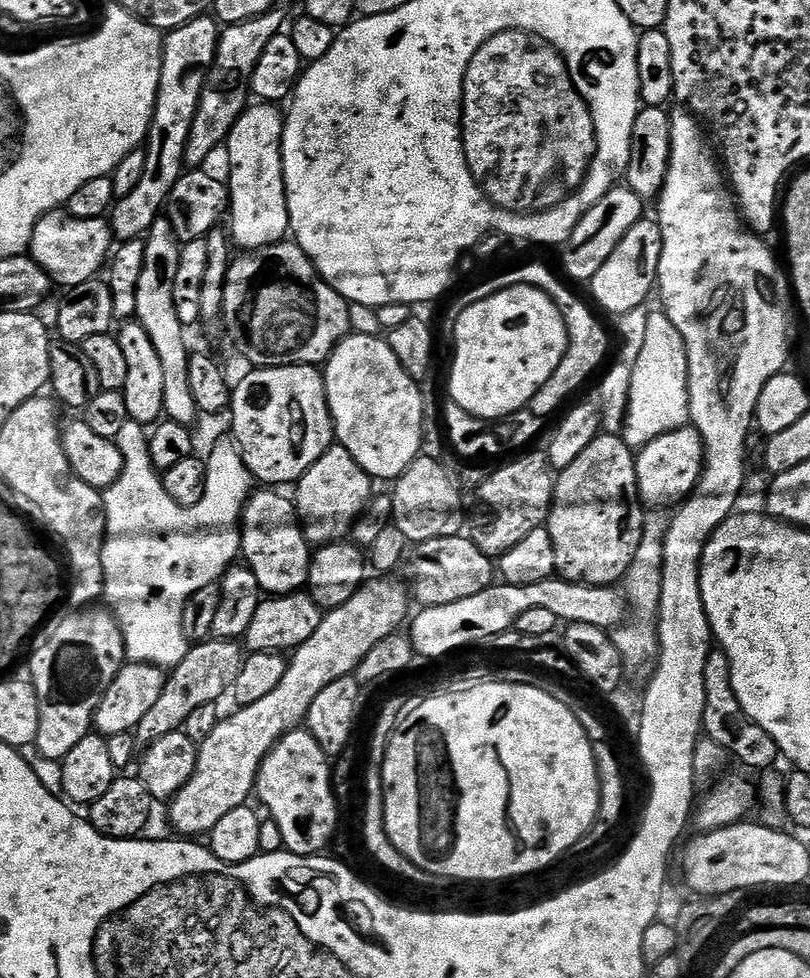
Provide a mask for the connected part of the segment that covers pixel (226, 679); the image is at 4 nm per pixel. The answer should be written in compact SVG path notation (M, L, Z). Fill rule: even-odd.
M208 638L197 646L189 647L186 658L167 673L164 689L151 710L142 718L142 722L134 729L134 735L141 745L153 744L171 732L183 729L186 718L198 710L198 706L216 704L219 696L228 696L232 683L238 678L240 668L244 664L245 653L235 639Z

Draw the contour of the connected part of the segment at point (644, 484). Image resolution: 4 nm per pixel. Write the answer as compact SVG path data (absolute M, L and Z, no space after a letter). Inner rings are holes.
M692 430L667 432L654 438L635 453L636 481L640 499L645 505L660 504L663 500L683 501L696 491L704 470L704 445Z

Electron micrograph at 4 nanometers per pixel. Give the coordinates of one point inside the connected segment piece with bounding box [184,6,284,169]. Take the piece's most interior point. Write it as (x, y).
(225, 93)

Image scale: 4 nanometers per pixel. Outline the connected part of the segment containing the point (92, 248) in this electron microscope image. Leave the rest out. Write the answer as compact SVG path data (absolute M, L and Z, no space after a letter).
M67 210L47 212L34 226L30 255L40 267L47 270L49 276L64 290L82 286L82 282L95 280L101 275L102 269L109 263L110 253L114 248L114 233L111 223L104 218L80 218L71 216Z

